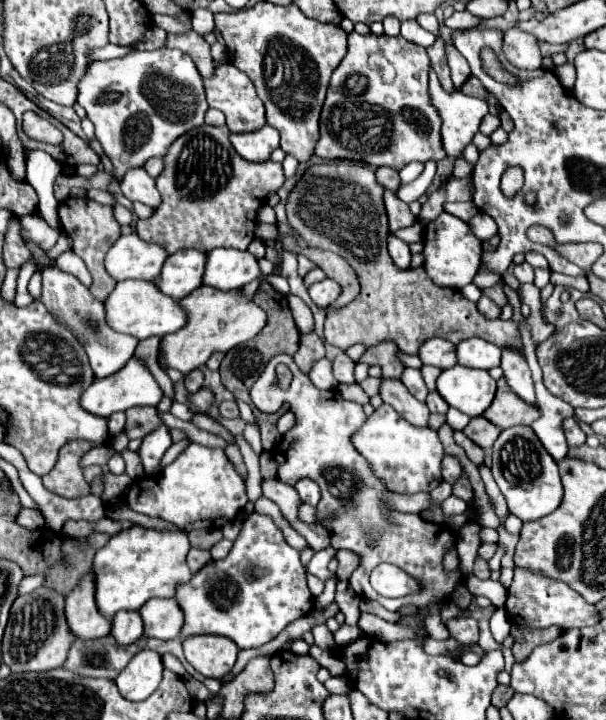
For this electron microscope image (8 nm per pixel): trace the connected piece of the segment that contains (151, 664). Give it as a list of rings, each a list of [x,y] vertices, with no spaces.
[[[142,649],[132,657],[132,661],[122,669],[116,685],[124,699],[128,701],[144,701],[152,695],[162,681],[162,659],[156,651]]]

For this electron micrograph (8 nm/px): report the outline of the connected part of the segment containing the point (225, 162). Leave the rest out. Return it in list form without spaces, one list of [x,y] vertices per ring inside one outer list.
[[[202,125],[192,129],[170,145],[164,161],[166,167],[156,179],[164,201],[150,219],[136,223],[136,233],[148,243],[162,245],[168,253],[184,247],[202,249],[206,253],[216,247],[244,251],[254,239],[252,229],[254,221],[258,221],[258,209],[266,203],[264,199],[276,193],[284,183],[280,163],[250,163],[238,157],[230,143],[228,127]]]

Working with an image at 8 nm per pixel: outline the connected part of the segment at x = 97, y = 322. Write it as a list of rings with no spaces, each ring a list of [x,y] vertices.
[[[56,265],[44,267],[40,273],[42,273],[42,295],[38,297],[38,301],[44,303],[44,307],[52,313],[52,317],[58,323],[66,325],[72,331],[72,335],[78,339],[78,343],[88,353],[94,375],[108,377],[108,375],[120,371],[128,363],[128,359],[134,355],[134,349],[138,345],[136,337],[118,333],[112,327],[108,327],[104,303],[96,301],[90,295],[90,289],[84,287],[74,275],[62,271]]]

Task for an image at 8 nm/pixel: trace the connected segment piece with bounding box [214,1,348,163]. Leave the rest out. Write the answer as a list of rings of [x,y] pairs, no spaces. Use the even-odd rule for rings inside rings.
[[[266,1],[250,9],[240,9],[234,13],[218,13],[214,17],[214,23],[216,31],[222,35],[226,43],[230,63],[236,65],[240,71],[244,71],[256,85],[258,97],[266,107],[266,123],[276,127],[280,133],[282,151],[296,157],[300,163],[306,163],[314,155],[314,147],[320,137],[318,123],[320,123],[322,103],[326,99],[330,75],[346,55],[348,35],[338,25],[322,25],[320,21],[304,17],[296,5],[278,7]]]

